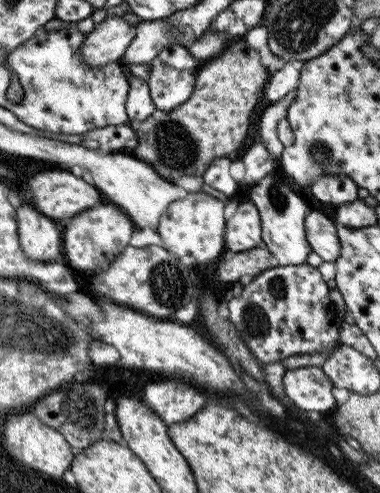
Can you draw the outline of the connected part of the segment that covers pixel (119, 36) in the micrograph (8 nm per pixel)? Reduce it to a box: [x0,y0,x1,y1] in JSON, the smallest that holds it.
[81,17,136,67]

